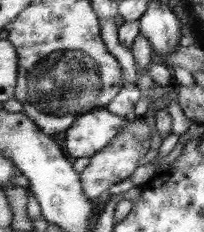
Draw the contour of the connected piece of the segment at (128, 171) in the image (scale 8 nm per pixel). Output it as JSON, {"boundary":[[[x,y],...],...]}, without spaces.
{"boundary":[[[144,118],[137,121],[131,120],[125,133],[121,133],[108,147],[103,151],[97,152],[95,156],[90,157],[89,165],[80,173],[83,179],[84,193],[89,201],[95,201],[112,185],[121,183],[127,177],[131,177],[138,168],[139,159],[145,157],[151,149],[151,127],[147,125]]]}

